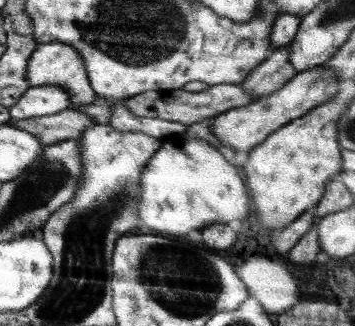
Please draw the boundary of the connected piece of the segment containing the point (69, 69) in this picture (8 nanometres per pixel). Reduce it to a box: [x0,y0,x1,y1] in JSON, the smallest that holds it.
[25,42,96,106]

